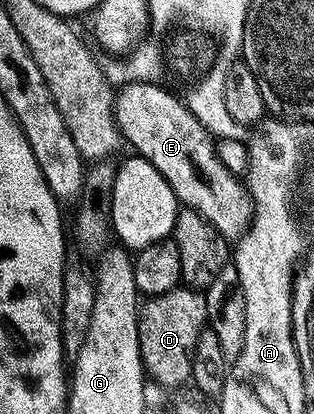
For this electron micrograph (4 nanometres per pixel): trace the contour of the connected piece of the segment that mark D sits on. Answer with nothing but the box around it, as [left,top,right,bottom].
[139,288,207,386]

